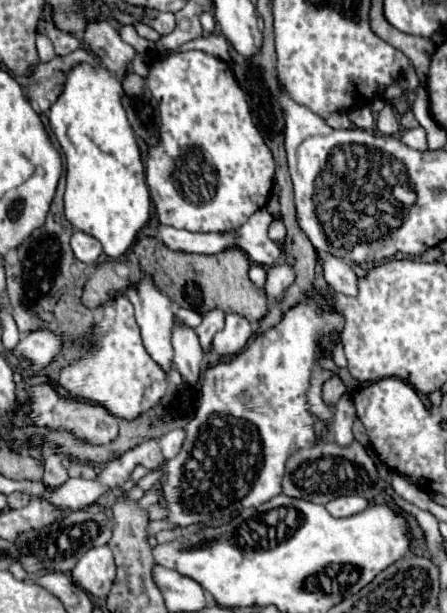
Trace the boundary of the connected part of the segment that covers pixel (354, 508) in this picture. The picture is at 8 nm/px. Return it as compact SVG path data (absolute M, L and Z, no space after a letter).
M342 495L342 497L326 503L328 513L334 517L350 517L350 515L364 511L366 507L368 507L368 501L362 499L360 495Z

